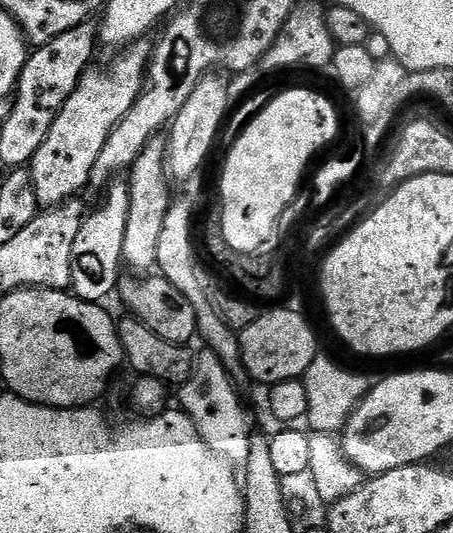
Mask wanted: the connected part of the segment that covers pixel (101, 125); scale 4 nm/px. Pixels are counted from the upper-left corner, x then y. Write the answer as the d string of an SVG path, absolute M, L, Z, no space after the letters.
M149 39L135 40L119 51L122 53L107 72L97 66L86 69L68 102L64 102L60 114L56 114L56 122L52 122L48 138L44 138L40 150L36 150L29 162L28 171L39 209L56 208L77 197L78 191L89 185L92 166L96 166L96 158L100 158L100 150L104 150L108 134L112 134L120 118L124 118L124 114L132 110L136 98L140 98L146 84L146 66L150 62L151 51Z

